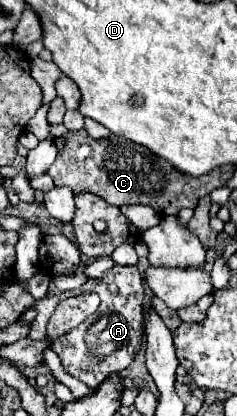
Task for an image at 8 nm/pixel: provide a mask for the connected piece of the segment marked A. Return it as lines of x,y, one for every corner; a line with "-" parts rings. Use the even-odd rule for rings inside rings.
113,266
101,278
89,278
83,284
83,290
93,290
101,296
99,310
83,324
57,338
51,348
71,376
85,382
89,388
97,388
105,378
125,370
141,346
143,280
137,266

